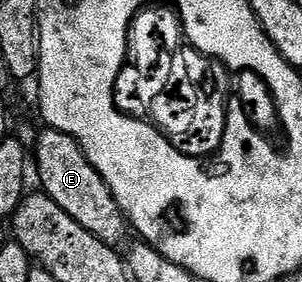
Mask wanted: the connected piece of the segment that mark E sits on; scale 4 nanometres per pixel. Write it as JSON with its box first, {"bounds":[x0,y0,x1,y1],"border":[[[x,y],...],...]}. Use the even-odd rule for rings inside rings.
{"bounds":[37,126,127,249],"border":[[[46,126],[37,136],[37,179],[41,182],[40,190],[63,209],[70,217],[75,217],[87,233],[95,233],[99,241],[103,241],[114,249],[120,248],[126,242],[127,220],[119,209],[107,181],[91,165],[91,161],[83,153],[74,135],[63,133],[59,129]]]}

